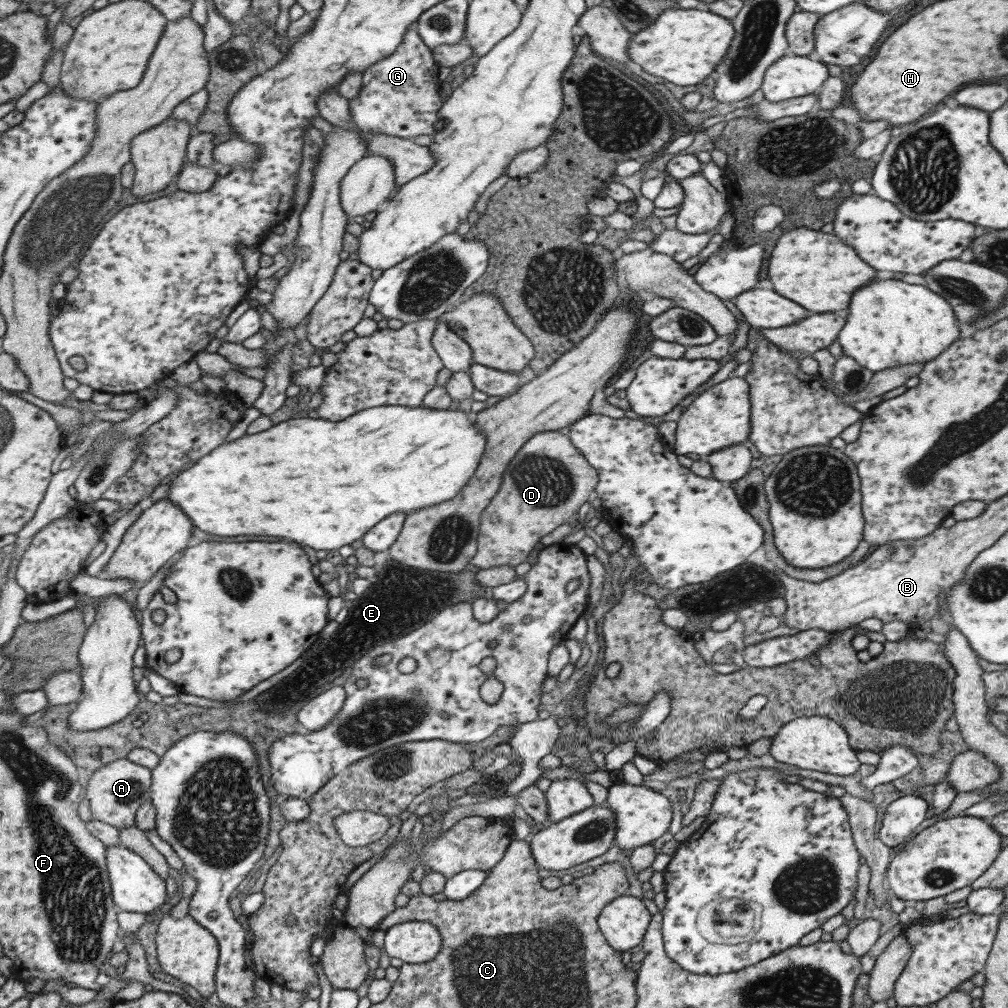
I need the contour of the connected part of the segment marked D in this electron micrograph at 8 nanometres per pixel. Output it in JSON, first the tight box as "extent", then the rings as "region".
{"extent":[469,431,598,569],"region":[[[557,431],[541,432],[531,436],[509,461],[499,492],[492,496],[488,506],[481,511],[476,538],[477,550],[469,563],[479,569],[499,565],[515,567],[521,564],[541,536],[549,534],[551,530],[565,523],[569,517],[576,516],[579,506],[593,496],[598,480],[596,470],[585,461],[581,452],[577,452],[577,448],[573,447],[567,436]]]}

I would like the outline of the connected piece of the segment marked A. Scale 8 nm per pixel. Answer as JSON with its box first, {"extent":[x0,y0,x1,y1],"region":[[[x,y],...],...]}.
{"extent":[82,758,150,830],"region":[[[122,758],[102,764],[92,772],[83,787],[82,796],[87,801],[92,820],[100,820],[119,830],[124,826],[134,826],[137,806],[149,799],[149,791],[150,770]]]}

